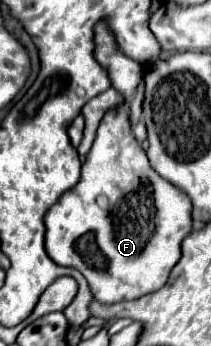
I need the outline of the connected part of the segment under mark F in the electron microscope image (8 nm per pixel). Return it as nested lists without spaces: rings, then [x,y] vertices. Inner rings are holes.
[[[104,19],[94,27],[94,59],[102,65],[102,69],[106,69],[112,87],[120,91],[124,101],[112,107],[102,119],[94,145],[86,157],[86,163],[82,165],[82,177],[78,185],[72,191],[64,193],[64,197],[46,213],[46,251],[54,263],[78,269],[88,279],[96,301],[112,305],[128,299],[138,299],[164,287],[172,267],[180,259],[180,245],[192,231],[192,205],[178,187],[152,171],[146,151],[140,147],[138,139],[132,133],[130,97],[144,77],[144,67],[120,51],[112,29],[108,23],[104,23]],[[140,187],[146,187],[146,195],[136,195]]]

